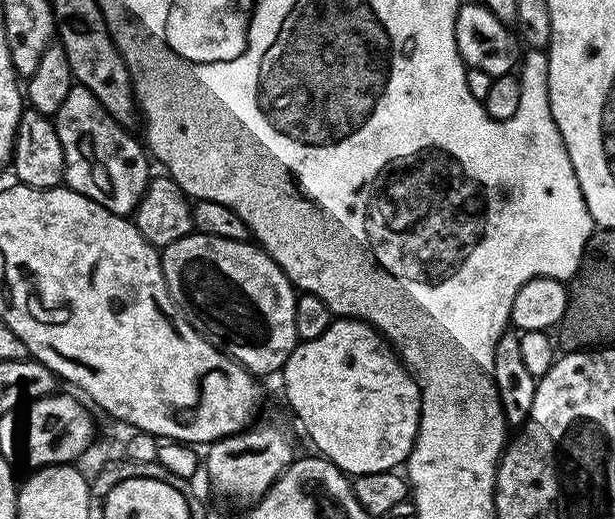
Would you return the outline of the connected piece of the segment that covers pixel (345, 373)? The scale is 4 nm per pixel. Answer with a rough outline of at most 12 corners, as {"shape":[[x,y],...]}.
{"shape":[[335,319],[283,364],[342,473],[398,470],[419,383],[382,333]]}

